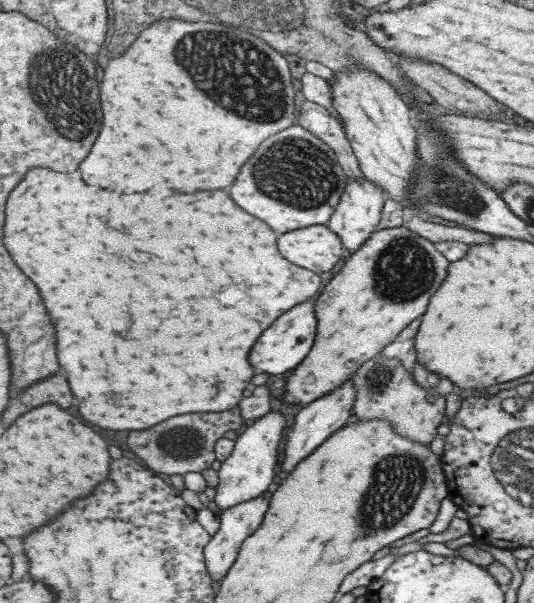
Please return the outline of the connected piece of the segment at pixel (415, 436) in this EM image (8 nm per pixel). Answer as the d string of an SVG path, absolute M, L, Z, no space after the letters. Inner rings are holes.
M378 354L366 361L352 379L358 391L353 410L359 420L388 420L402 436L410 440L422 444L430 444L430 440L434 440L436 426L444 416L444 400L440 398L440 393L422 388L416 381L415 374L402 364L402 360Z

